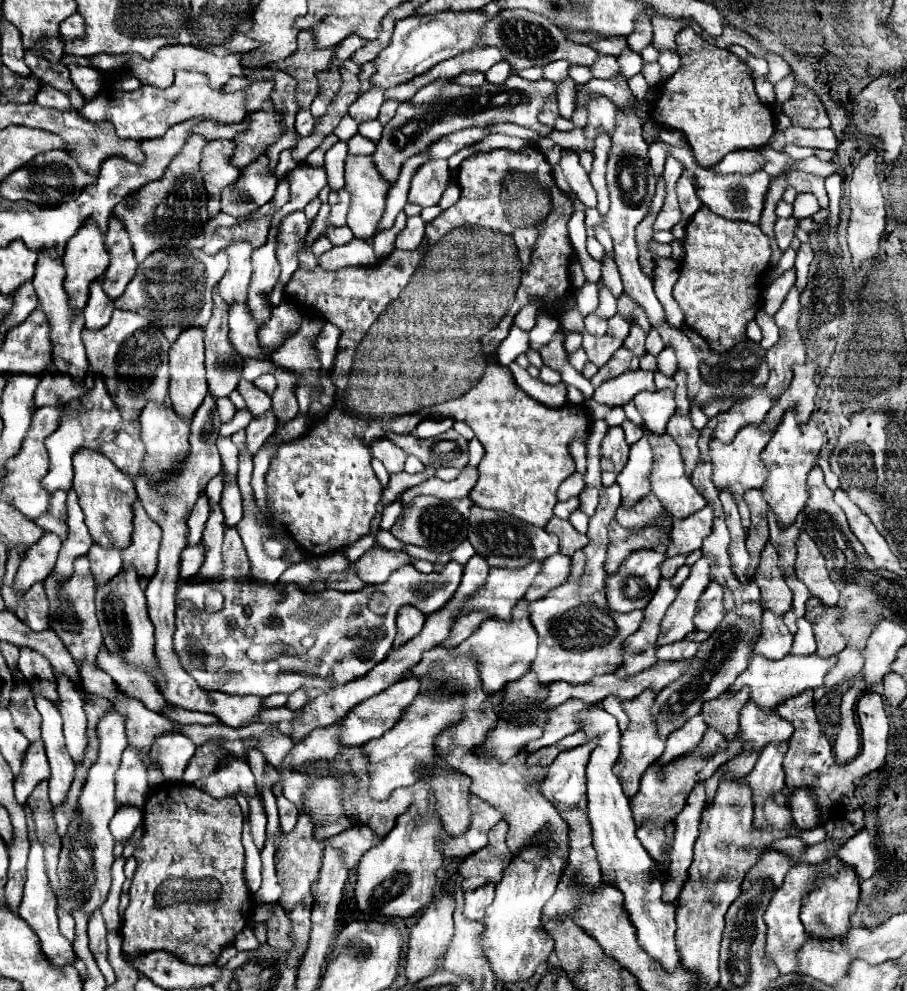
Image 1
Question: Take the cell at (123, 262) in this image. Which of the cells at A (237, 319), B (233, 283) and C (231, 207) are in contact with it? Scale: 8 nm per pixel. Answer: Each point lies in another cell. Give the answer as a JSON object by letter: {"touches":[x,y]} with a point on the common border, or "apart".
{"A":"apart","B":"apart","C":"apart"}

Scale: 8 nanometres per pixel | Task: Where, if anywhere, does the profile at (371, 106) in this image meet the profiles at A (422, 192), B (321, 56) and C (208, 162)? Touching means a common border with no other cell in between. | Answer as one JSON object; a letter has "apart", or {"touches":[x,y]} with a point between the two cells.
{"A":"apart","B":"apart","C":"apart"}

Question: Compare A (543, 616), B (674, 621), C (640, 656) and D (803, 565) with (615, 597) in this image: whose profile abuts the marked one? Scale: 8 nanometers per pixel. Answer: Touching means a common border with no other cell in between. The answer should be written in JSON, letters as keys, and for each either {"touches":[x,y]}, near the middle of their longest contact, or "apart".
{"A":{"touches":[623,612]},"B":"apart","C":{"touches":[653,594]},"D":"apart"}

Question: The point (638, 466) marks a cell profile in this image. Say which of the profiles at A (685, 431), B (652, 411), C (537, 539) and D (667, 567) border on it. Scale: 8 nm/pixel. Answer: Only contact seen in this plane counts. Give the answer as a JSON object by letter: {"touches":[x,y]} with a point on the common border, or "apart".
{"A":"apart","B":{"touches":[647,428]},"C":"apart","D":"apart"}

